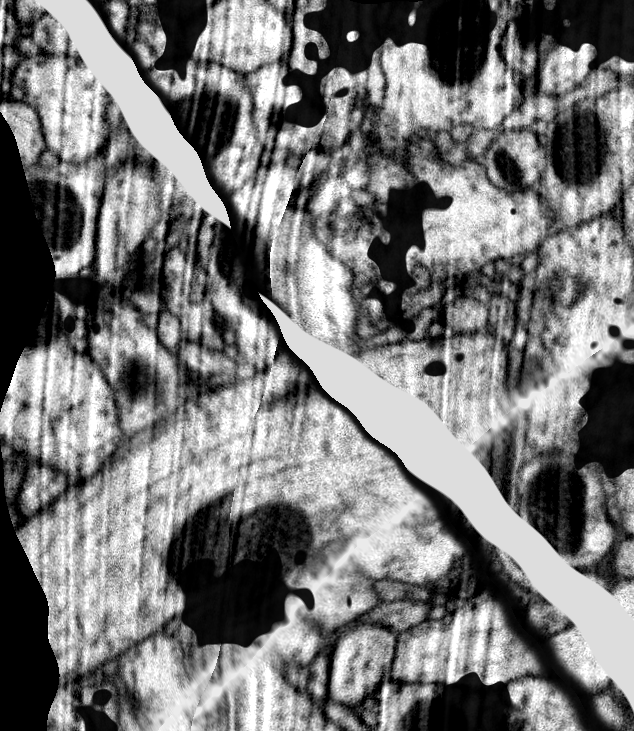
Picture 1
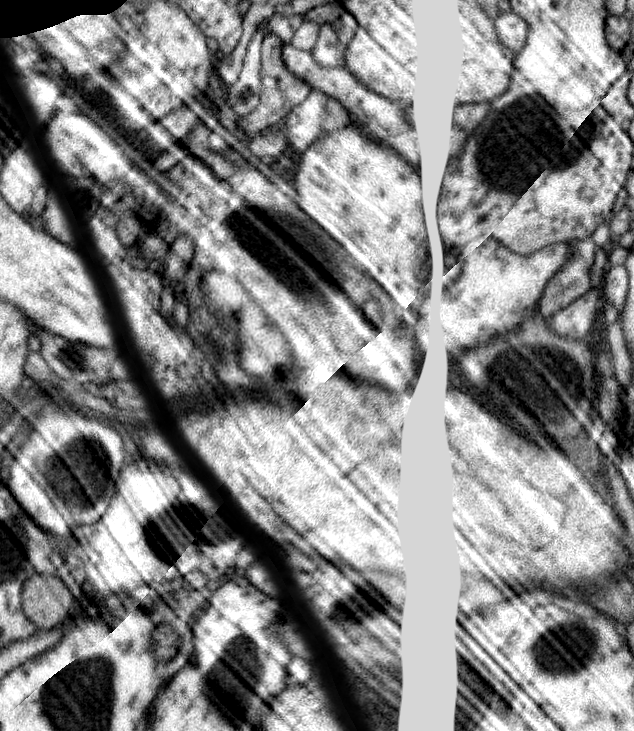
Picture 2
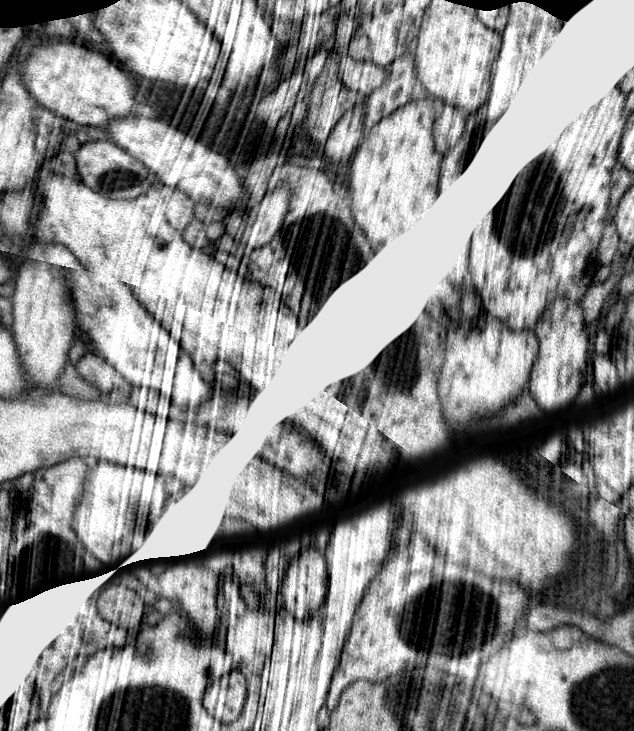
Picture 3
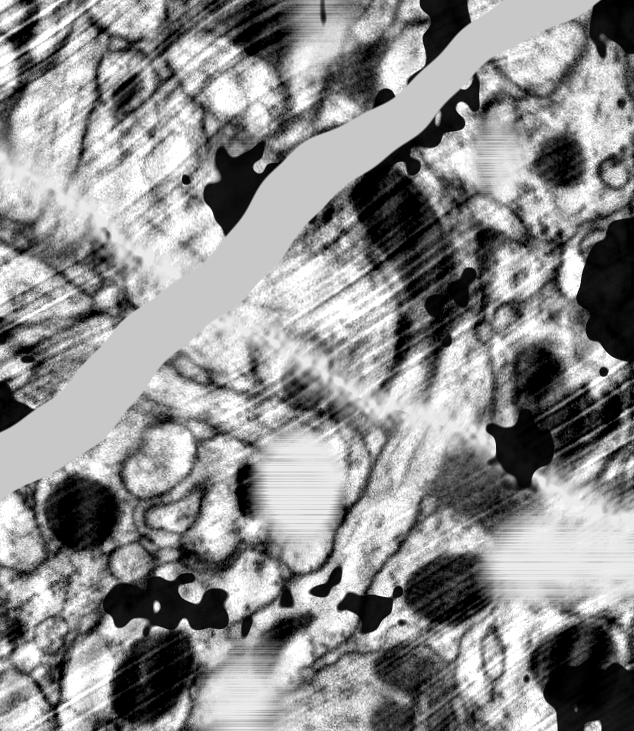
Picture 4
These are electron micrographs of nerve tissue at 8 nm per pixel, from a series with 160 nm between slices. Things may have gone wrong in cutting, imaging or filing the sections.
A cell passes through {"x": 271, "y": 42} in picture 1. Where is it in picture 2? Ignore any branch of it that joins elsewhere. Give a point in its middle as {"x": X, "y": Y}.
{"x": 397, "y": 56}

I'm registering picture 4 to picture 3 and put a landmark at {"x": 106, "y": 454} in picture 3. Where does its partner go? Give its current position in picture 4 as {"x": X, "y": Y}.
{"x": 148, "y": 406}

